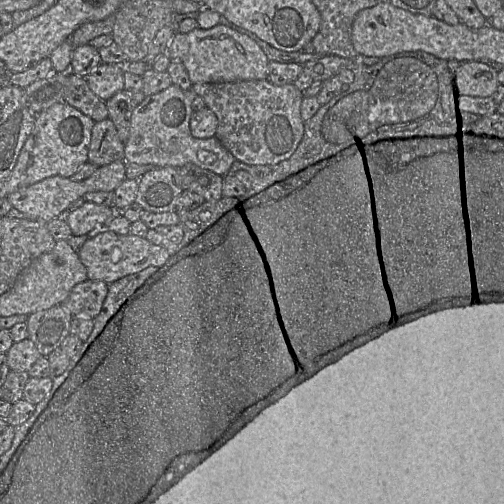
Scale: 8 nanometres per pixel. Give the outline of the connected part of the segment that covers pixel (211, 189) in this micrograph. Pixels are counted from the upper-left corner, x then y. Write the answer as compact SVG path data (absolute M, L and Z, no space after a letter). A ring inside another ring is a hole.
M186 164L178 169L182 190L194 191L201 195L206 202L217 202L223 197L222 176L194 164Z

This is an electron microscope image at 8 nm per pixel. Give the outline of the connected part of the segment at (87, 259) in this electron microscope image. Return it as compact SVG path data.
M114 232L100 233L90 237L78 252L79 259L87 270L89 280L111 284L127 275L138 273L148 267L162 267L169 259L165 247L155 245L145 237Z

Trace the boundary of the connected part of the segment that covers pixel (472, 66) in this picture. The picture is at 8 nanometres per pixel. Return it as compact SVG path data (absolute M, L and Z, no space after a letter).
M480 61L460 63L452 82L453 95L460 101L493 97L499 85L497 66Z

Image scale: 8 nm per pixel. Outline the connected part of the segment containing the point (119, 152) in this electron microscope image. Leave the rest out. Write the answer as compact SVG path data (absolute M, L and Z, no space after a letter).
M109 118L96 122L92 129L88 162L101 167L124 158L123 143Z

